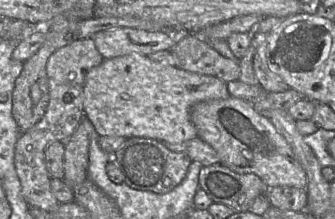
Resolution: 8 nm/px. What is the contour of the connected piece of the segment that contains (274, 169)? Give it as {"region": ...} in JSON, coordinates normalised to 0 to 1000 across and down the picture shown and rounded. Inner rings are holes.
{"region":[[[687,434],[675,452],[588,466],[567,489],[564,525],[591,630],[648,694],[660,749],[707,790],[767,799],[800,858],[913,858],[913,785],[866,658],[812,557],[767,511],[749,470]]]}

